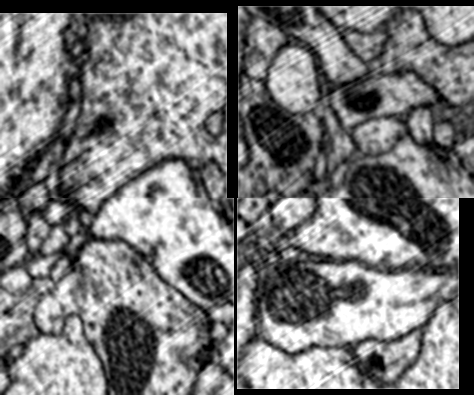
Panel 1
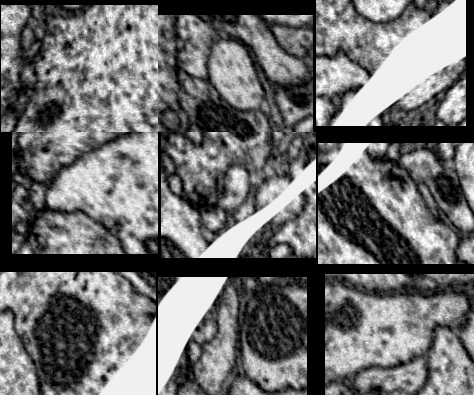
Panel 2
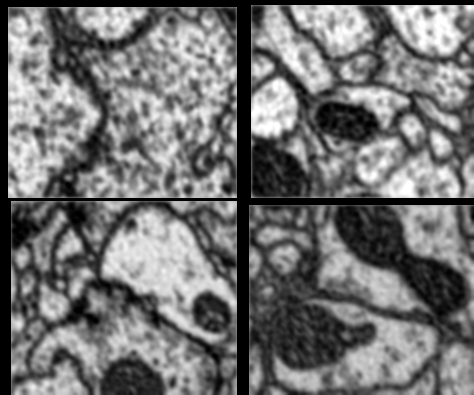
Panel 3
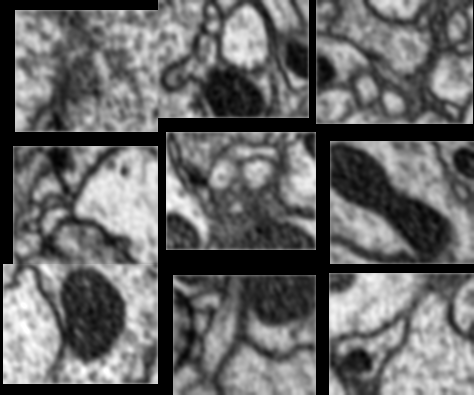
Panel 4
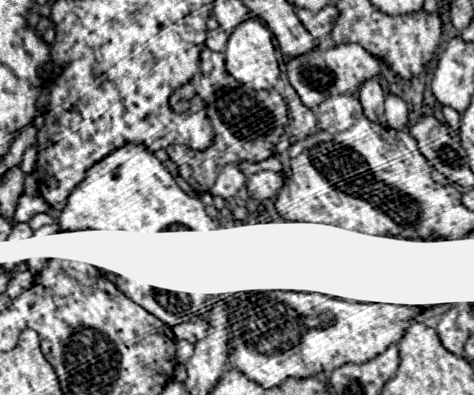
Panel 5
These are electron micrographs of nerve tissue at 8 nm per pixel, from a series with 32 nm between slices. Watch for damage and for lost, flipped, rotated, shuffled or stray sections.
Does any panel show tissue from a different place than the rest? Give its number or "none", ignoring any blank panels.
none

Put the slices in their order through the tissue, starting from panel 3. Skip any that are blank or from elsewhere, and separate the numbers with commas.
3, 4, 5, 1, 2

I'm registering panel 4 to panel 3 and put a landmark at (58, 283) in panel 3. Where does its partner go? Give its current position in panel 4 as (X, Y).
(33, 224)

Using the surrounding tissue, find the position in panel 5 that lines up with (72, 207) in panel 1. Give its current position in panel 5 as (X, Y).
(39, 203)

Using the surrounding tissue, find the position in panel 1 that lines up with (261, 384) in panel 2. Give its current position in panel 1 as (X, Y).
(284, 347)

